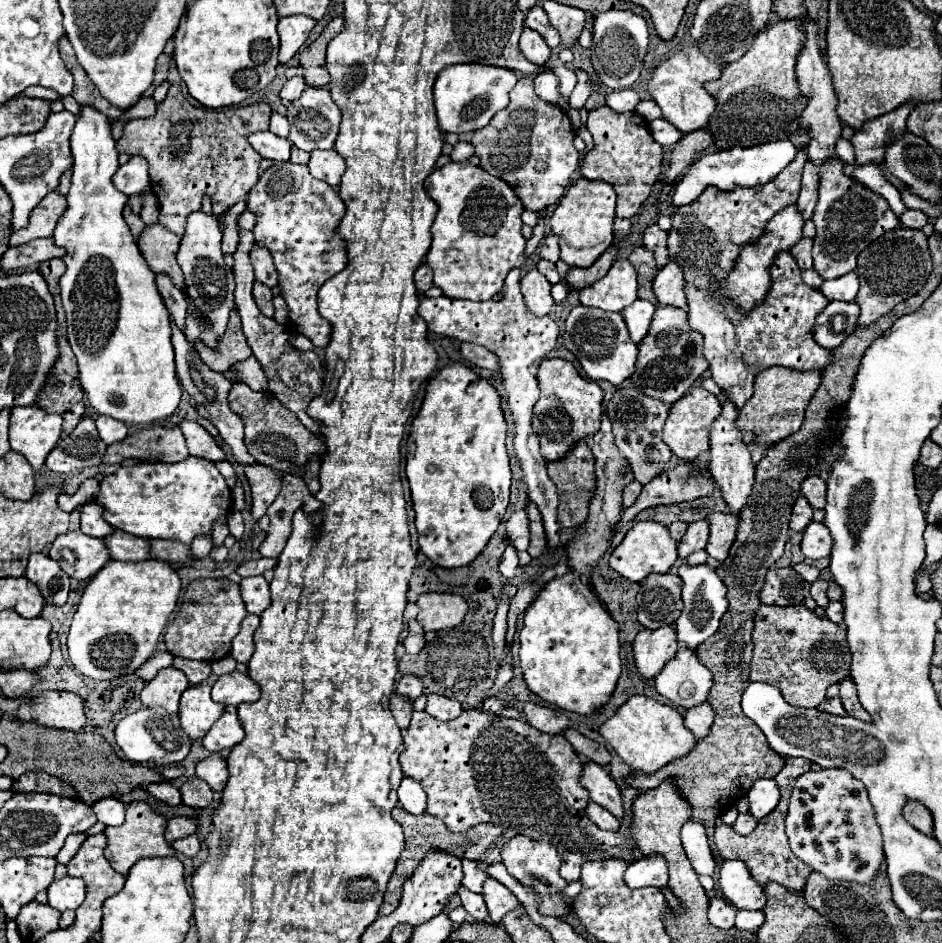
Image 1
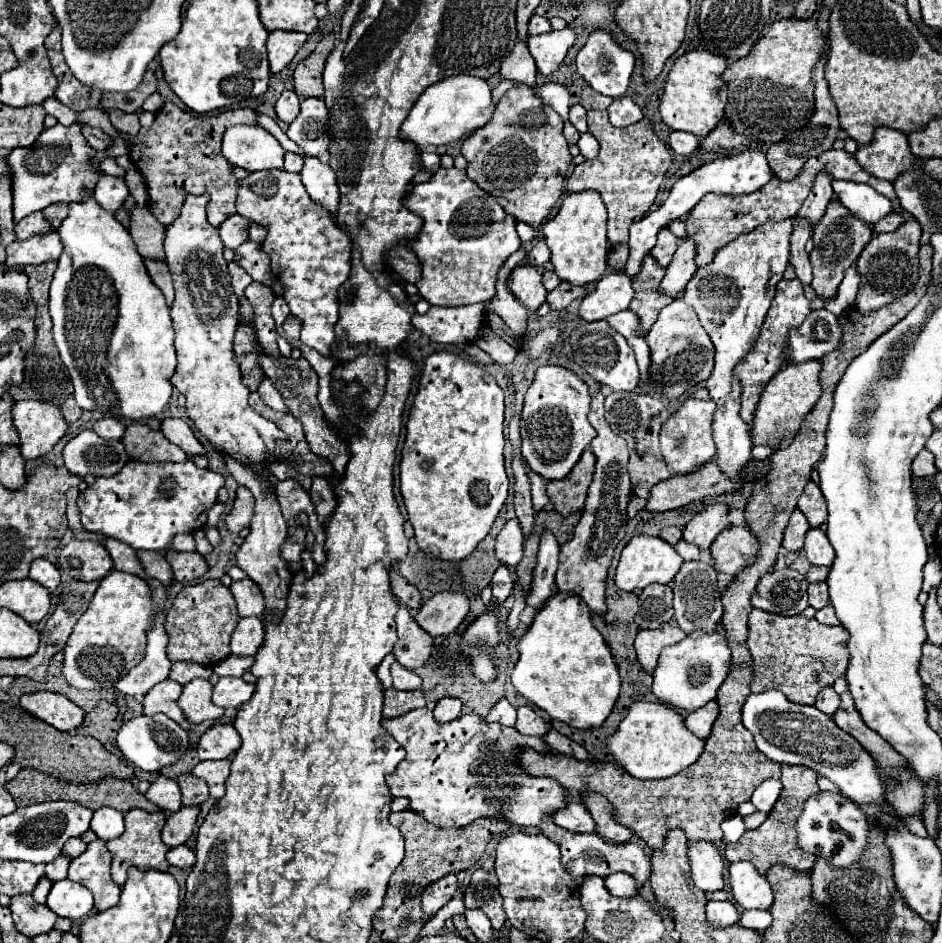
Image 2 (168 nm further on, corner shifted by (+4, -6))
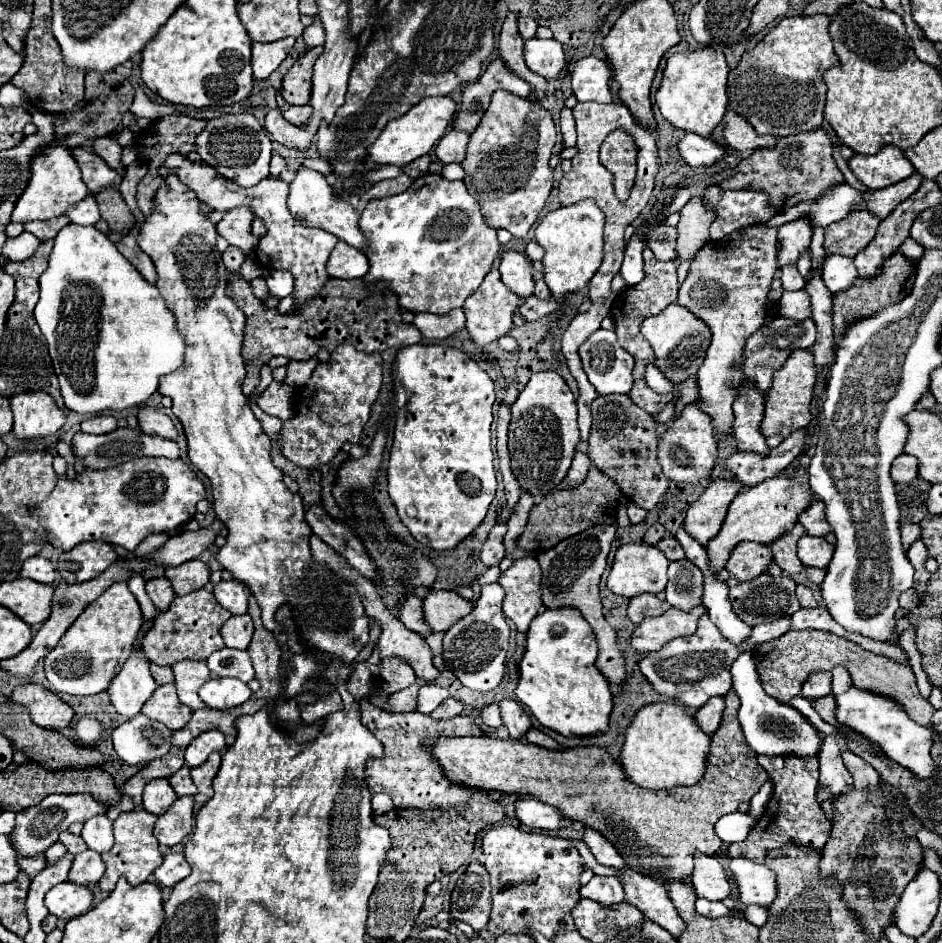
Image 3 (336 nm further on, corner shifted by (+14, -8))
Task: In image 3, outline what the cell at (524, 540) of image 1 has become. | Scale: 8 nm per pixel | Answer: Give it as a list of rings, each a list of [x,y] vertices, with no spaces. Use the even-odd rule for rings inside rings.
[[[496,524],[490,530],[490,534],[482,546],[482,552],[480,552],[480,560],[486,566],[498,566],[502,562],[502,558],[506,556],[504,536],[506,536],[506,524]]]

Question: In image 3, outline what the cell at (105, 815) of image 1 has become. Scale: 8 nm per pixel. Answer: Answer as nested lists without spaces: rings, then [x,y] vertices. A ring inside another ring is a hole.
[[[98,814],[98,816],[88,818],[82,828],[82,838],[88,844],[88,848],[96,850],[98,854],[108,852],[114,844],[112,820],[106,814]]]

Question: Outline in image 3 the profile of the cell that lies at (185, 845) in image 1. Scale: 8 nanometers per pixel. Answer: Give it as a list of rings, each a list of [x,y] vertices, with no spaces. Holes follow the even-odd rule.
[[[166,854],[162,866],[154,870],[156,882],[160,886],[174,886],[190,874],[190,864],[186,862],[184,854]]]

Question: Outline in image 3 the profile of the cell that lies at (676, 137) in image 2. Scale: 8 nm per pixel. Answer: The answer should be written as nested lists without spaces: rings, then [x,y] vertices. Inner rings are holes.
[[[686,134],[678,142],[678,152],[690,166],[714,164],[724,156],[724,150],[720,144],[716,144],[712,138],[704,138],[698,134]]]

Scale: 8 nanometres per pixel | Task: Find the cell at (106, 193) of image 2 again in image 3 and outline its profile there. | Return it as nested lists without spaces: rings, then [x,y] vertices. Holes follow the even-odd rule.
[[[88,194],[82,202],[74,204],[66,216],[70,218],[70,222],[74,224],[80,224],[80,226],[90,226],[90,224],[96,224],[100,220],[100,210],[98,210],[98,200]]]

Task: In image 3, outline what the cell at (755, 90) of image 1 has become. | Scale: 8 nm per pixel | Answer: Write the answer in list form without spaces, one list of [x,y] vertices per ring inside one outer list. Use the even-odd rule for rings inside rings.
[[[826,14],[782,18],[752,50],[744,52],[728,78],[728,108],[752,124],[756,134],[790,136],[822,126],[826,86],[822,74],[838,64]]]

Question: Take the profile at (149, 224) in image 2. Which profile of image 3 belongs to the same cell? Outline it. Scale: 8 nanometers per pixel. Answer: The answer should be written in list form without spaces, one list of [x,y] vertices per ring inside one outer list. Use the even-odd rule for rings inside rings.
[[[102,190],[96,194],[100,214],[110,224],[110,232],[122,234],[134,226],[134,216],[118,190]]]

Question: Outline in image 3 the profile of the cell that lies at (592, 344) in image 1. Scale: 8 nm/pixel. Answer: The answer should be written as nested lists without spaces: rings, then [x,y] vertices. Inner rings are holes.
[[[596,330],[580,346],[584,372],[598,394],[628,394],[632,390],[634,358],[618,344],[612,330]]]

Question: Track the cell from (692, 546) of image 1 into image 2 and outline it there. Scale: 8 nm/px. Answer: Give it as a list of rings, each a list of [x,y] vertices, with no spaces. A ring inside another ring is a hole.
[[[722,502],[706,506],[686,524],[682,532],[684,540],[698,546],[700,550],[708,550],[710,544],[716,540],[716,536],[730,526],[728,512],[730,512],[730,506]]]

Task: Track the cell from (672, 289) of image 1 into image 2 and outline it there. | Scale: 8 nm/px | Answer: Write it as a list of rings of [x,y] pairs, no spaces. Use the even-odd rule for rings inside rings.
[[[686,232],[684,238],[680,238],[680,244],[674,252],[674,258],[670,262],[670,266],[666,268],[666,276],[660,284],[660,290],[672,298],[682,298],[684,294],[684,286],[688,284],[688,280],[694,276],[694,272],[698,270],[696,262],[694,262],[694,252],[696,252],[696,242],[694,238]]]

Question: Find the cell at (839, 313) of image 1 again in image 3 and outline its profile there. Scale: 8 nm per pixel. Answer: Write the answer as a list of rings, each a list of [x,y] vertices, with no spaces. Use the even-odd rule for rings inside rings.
[[[776,316],[774,322],[768,328],[760,328],[744,348],[744,382],[756,382],[756,386],[762,392],[768,392],[770,388],[770,376],[788,360],[788,356],[802,348],[808,350],[814,346],[816,340],[816,324],[812,318],[806,320],[792,320],[784,316]]]

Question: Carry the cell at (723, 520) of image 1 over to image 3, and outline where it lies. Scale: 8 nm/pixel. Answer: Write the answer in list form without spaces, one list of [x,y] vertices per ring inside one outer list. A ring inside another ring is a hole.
[[[740,542],[738,548],[730,552],[724,570],[736,580],[752,580],[754,576],[760,576],[770,562],[772,562],[770,546],[760,542]]]

